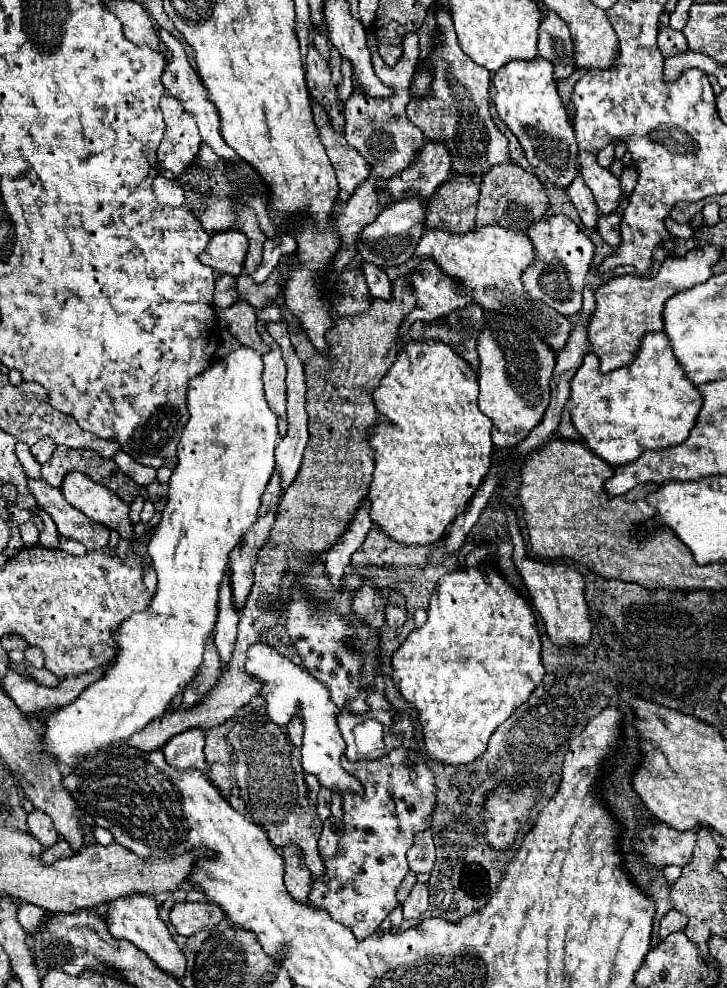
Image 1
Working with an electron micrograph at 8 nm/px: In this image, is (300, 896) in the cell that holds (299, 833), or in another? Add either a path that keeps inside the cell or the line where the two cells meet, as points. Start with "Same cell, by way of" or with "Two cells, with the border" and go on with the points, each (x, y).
Two cells, with the border (281, 850), (287, 844), (297, 844), (302, 850), (306, 860), (305, 864), (312, 876), (312, 881)

